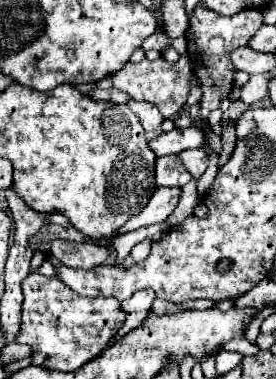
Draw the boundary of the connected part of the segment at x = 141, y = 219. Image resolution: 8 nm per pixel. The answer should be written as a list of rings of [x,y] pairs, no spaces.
[[[157,188],[153,192],[149,204],[143,208],[143,212],[133,216],[131,220],[127,220],[117,232],[125,234],[125,232],[131,232],[137,228],[145,228],[151,224],[165,222],[179,202],[179,192],[181,192],[179,188]]]

